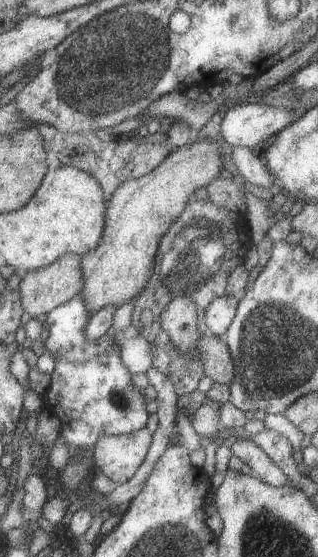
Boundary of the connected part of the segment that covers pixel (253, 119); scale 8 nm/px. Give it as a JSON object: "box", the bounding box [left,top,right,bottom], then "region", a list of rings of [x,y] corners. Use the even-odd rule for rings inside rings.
{"box":[220,103,296,151],"region":[[[264,103],[235,104],[220,123],[220,140],[226,147],[245,146],[256,151],[258,143],[294,121],[296,114]]]}

